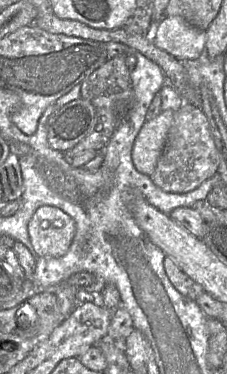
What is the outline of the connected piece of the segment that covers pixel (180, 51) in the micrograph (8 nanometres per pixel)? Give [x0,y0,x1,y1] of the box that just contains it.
[150,16,206,61]

